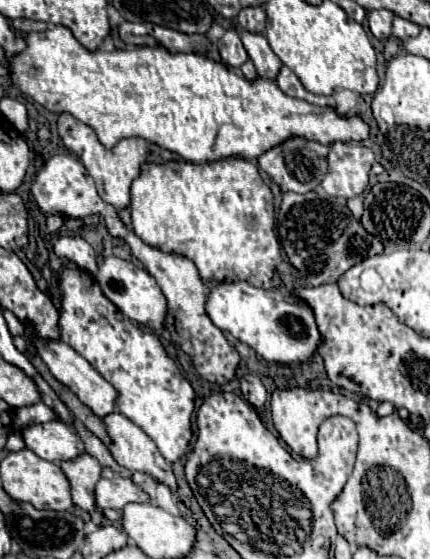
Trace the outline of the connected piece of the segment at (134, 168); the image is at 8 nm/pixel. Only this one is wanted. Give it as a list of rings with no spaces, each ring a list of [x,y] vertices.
[[[60,114],[58,130],[60,130],[60,138],[64,140],[64,146],[68,150],[72,150],[74,154],[78,154],[78,158],[86,166],[88,174],[94,178],[98,194],[102,196],[102,200],[112,204],[118,210],[128,206],[130,204],[130,184],[140,174],[140,164],[154,160],[150,156],[150,152],[148,152],[148,142],[144,138],[136,138],[134,136],[134,138],[120,140],[114,148],[108,150],[108,148],[104,148],[100,144],[96,132],[88,124],[82,124],[80,120],[76,120],[70,114]]]

